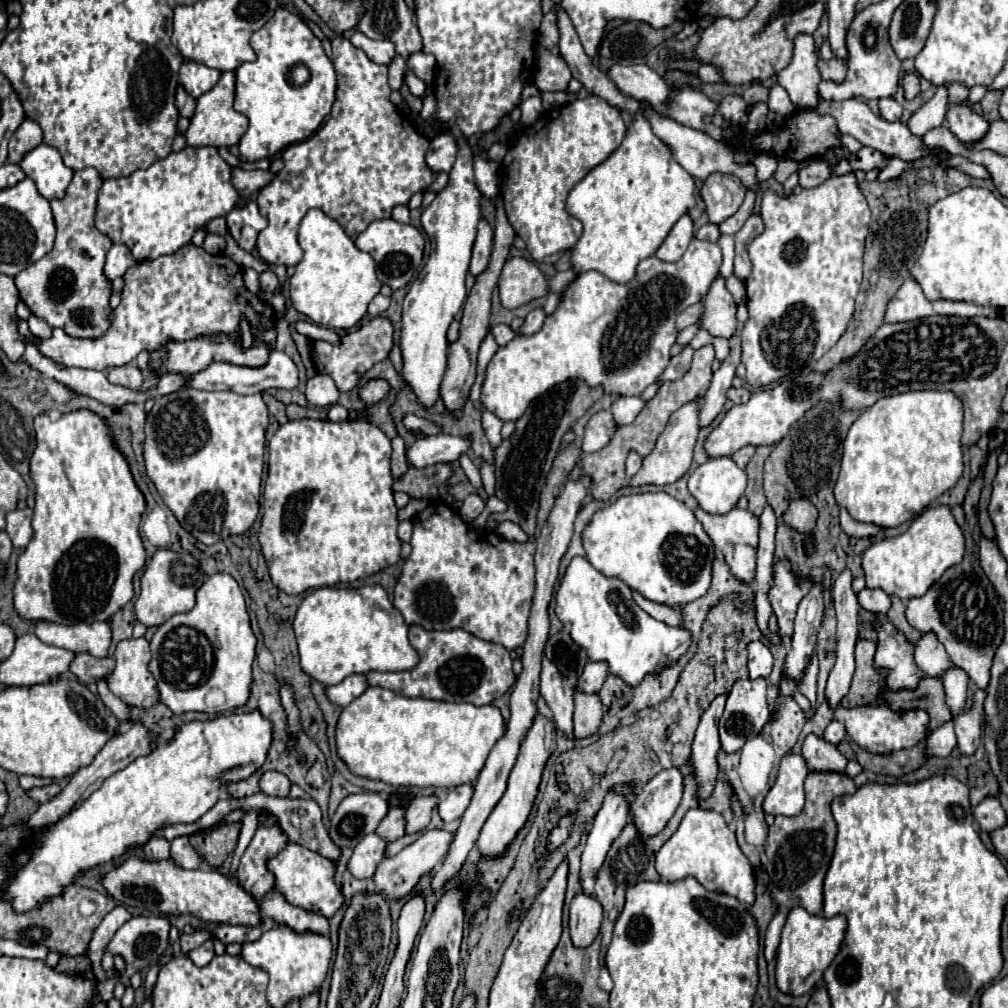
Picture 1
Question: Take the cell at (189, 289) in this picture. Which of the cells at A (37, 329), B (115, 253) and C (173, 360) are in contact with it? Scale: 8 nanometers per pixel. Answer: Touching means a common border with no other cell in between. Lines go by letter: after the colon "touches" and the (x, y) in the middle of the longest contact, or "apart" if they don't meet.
A: touches (49, 336)
B: touches (128, 268)
C: touches (192, 338)

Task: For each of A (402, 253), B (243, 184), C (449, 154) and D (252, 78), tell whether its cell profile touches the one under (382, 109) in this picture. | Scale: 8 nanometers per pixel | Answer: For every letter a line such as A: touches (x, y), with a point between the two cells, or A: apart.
A: touches (369, 224)
B: touches (264, 185)
C: touches (426, 163)
D: touches (336, 85)

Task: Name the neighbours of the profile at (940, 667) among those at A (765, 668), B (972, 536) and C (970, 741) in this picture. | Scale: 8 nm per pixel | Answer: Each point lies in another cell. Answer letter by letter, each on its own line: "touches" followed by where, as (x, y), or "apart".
A: apart
B: touches (941, 643)
C: apart

